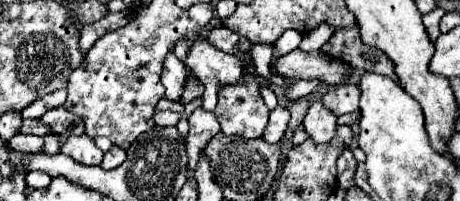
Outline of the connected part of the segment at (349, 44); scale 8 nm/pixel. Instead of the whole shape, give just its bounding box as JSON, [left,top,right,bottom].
[322,23,396,81]

